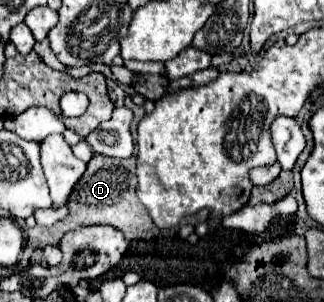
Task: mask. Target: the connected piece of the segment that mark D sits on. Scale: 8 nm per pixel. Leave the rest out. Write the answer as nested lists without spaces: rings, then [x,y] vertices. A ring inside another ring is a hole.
[[[94,155],[88,163],[86,173],[82,175],[82,179],[78,181],[78,185],[74,187],[74,191],[68,199],[68,209],[70,209],[68,217],[64,217],[62,221],[58,221],[50,229],[44,229],[40,225],[36,225],[34,229],[26,229],[24,253],[38,249],[38,247],[46,247],[46,245],[58,245],[66,231],[72,231],[72,229],[82,227],[82,225],[112,225],[112,227],[120,229],[128,241],[152,239],[158,235],[166,235],[162,229],[158,229],[154,225],[150,213],[146,213],[146,207],[138,201],[136,185],[138,185],[138,181],[136,181],[136,157],[110,159],[104,155]]]

